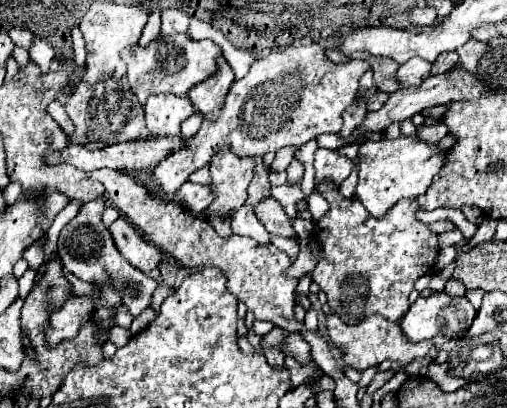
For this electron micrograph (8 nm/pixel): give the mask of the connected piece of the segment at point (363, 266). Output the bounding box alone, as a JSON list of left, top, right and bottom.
[312,181,440,325]

